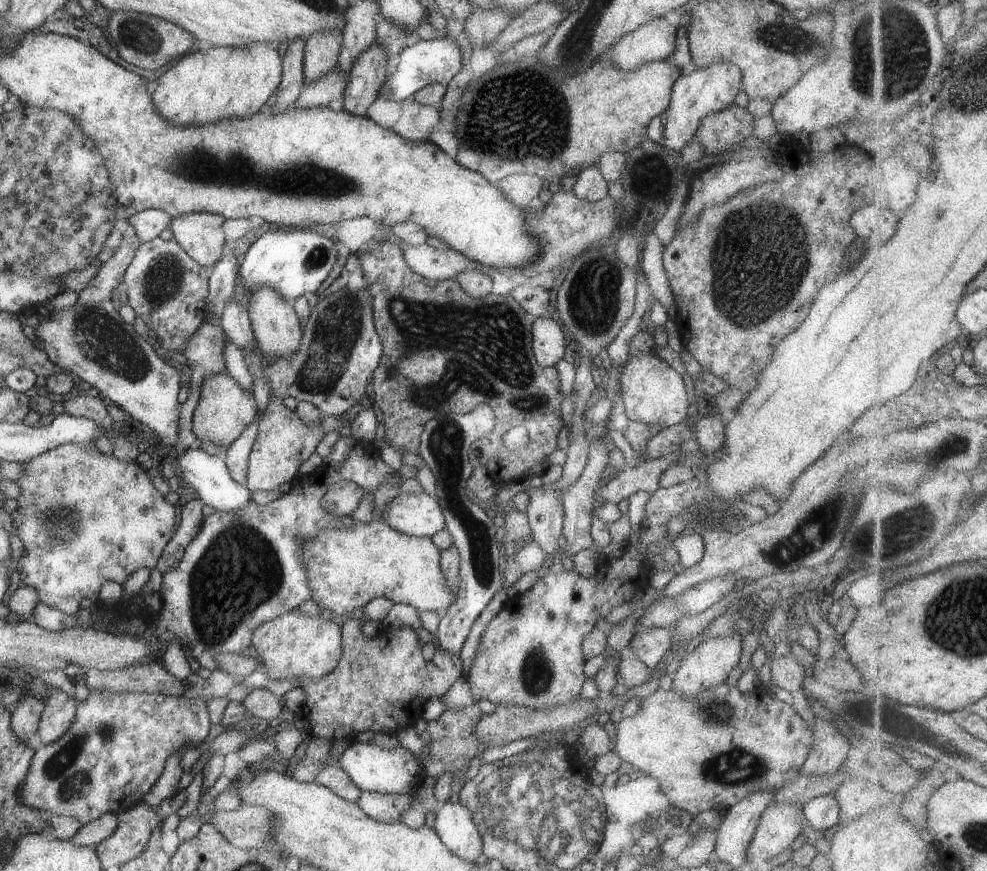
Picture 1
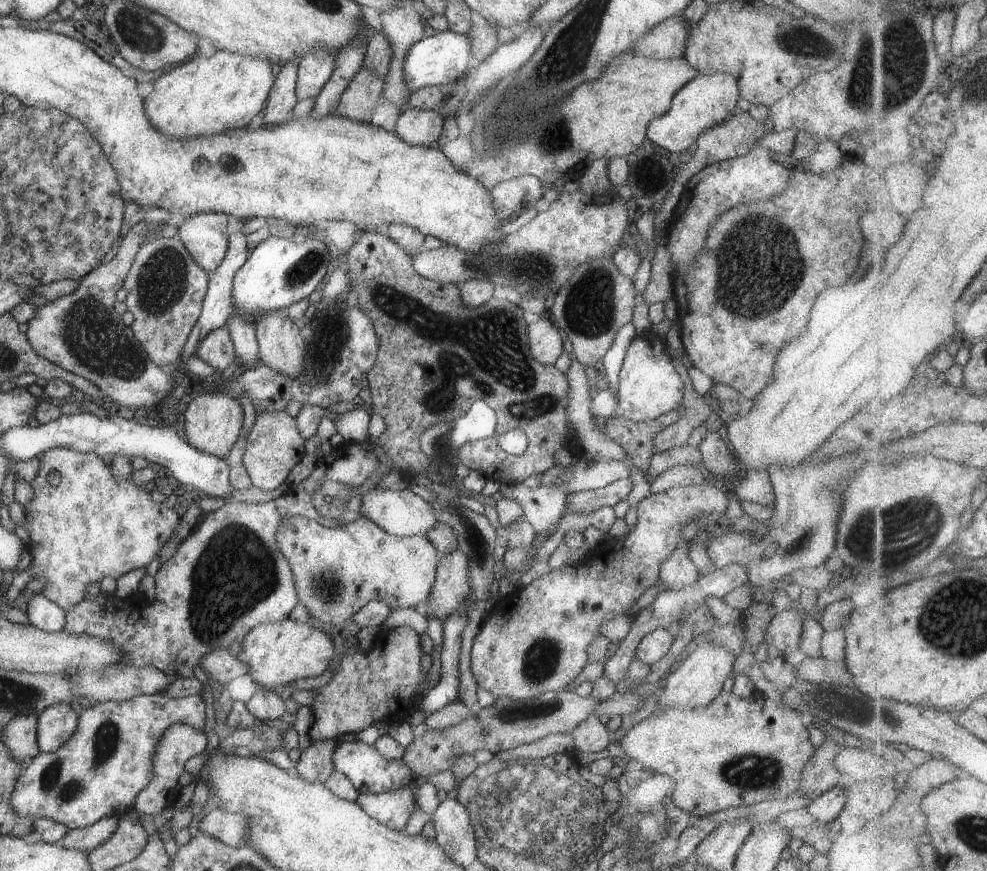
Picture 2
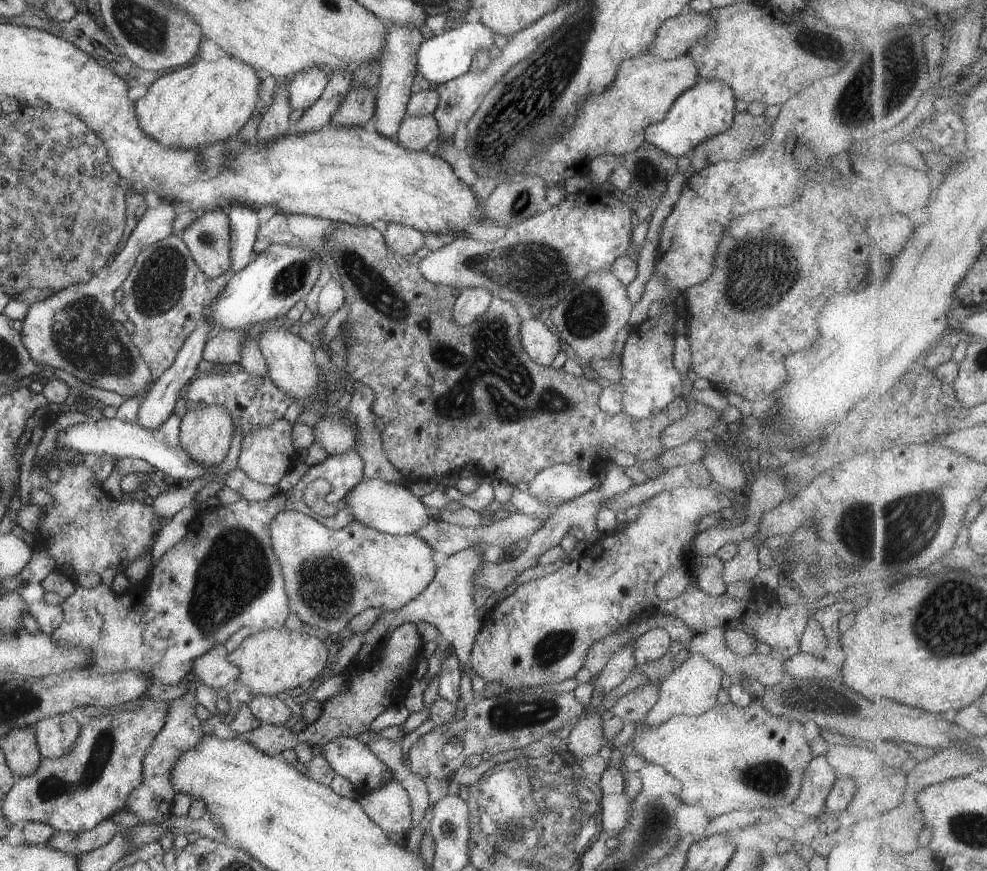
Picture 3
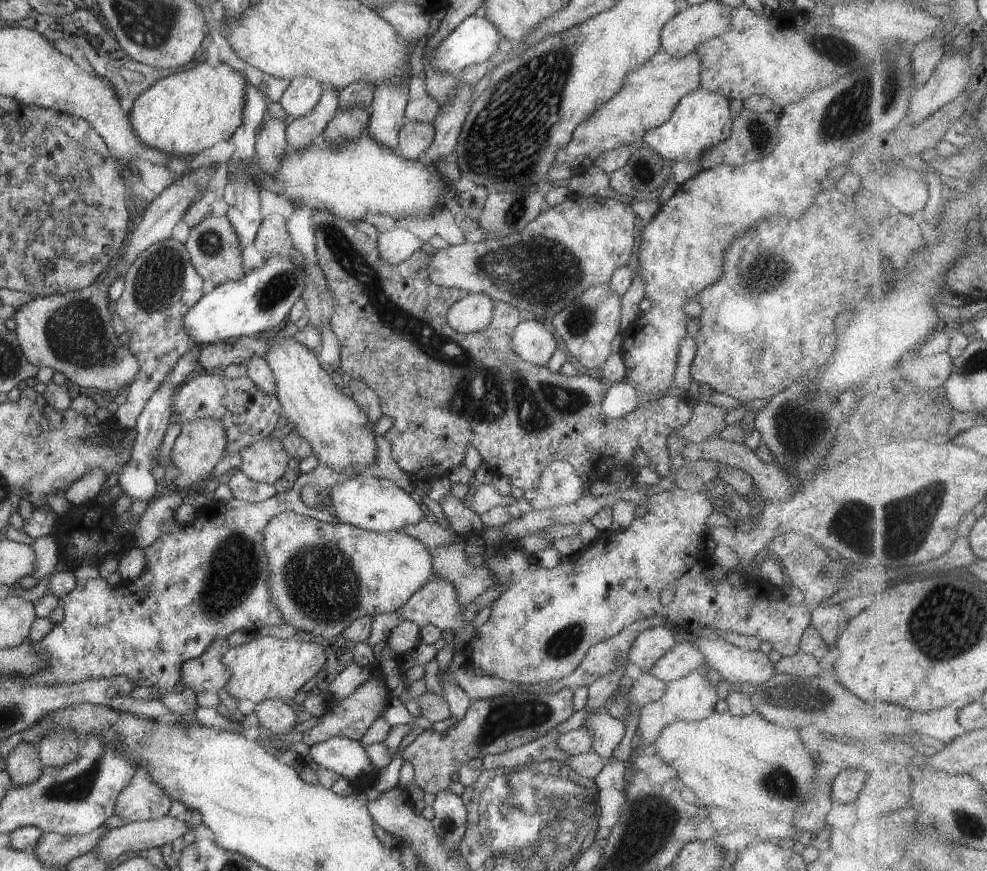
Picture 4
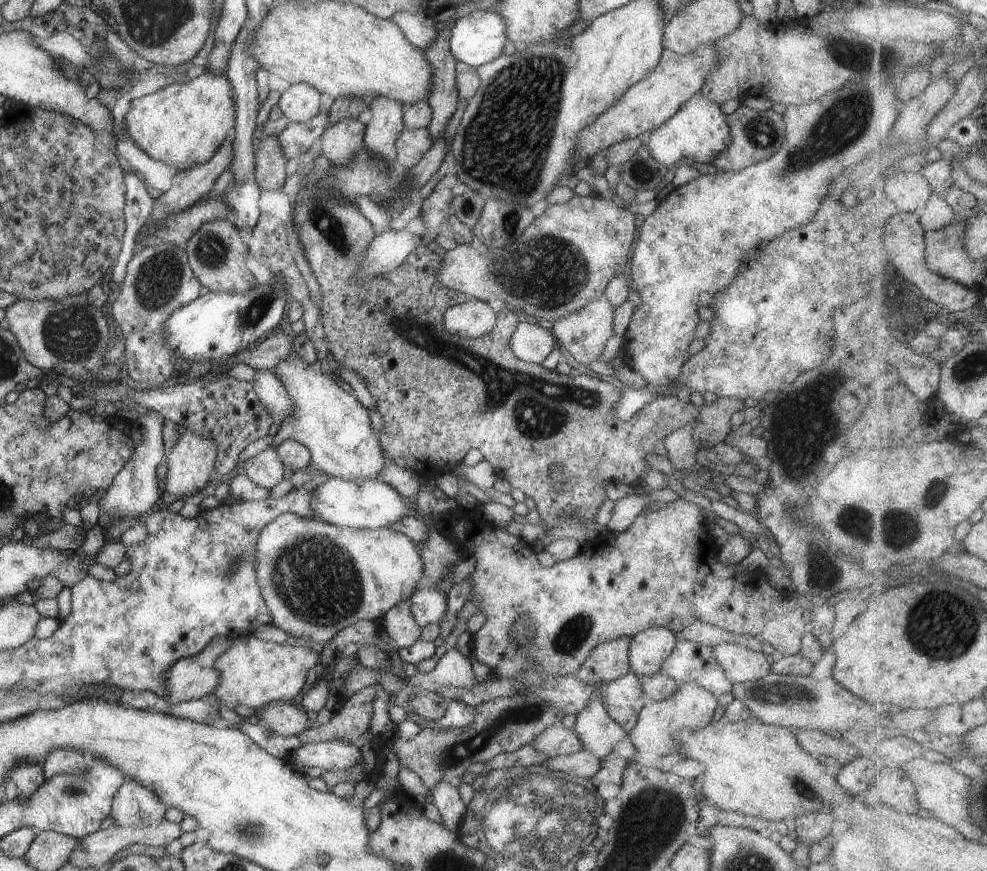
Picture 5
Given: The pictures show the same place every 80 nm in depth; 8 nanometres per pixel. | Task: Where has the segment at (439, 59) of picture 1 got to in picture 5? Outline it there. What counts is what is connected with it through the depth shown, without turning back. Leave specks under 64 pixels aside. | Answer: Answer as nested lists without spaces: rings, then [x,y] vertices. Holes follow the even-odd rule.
[[[479,9],[459,17],[452,24],[450,51],[456,62],[464,62],[473,68],[498,57],[507,40],[503,17],[495,10]]]

